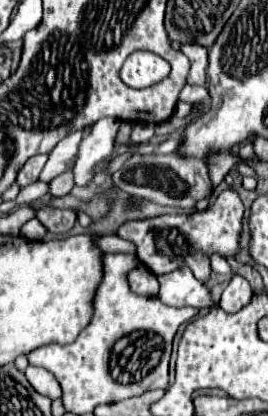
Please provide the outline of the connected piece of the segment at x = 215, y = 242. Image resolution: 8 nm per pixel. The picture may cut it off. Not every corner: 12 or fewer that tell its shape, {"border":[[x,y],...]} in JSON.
{"border":[[227,188],[211,208],[129,220],[117,234],[157,276],[239,252],[243,204]]}

